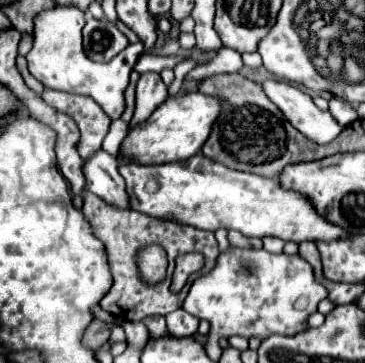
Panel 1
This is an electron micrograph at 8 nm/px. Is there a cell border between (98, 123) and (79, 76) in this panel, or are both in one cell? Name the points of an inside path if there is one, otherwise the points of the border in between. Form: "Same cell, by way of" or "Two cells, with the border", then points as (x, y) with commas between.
Two cells, with the border (45, 89), (92, 97), (102, 107), (105, 114), (108, 114), (111, 120)

